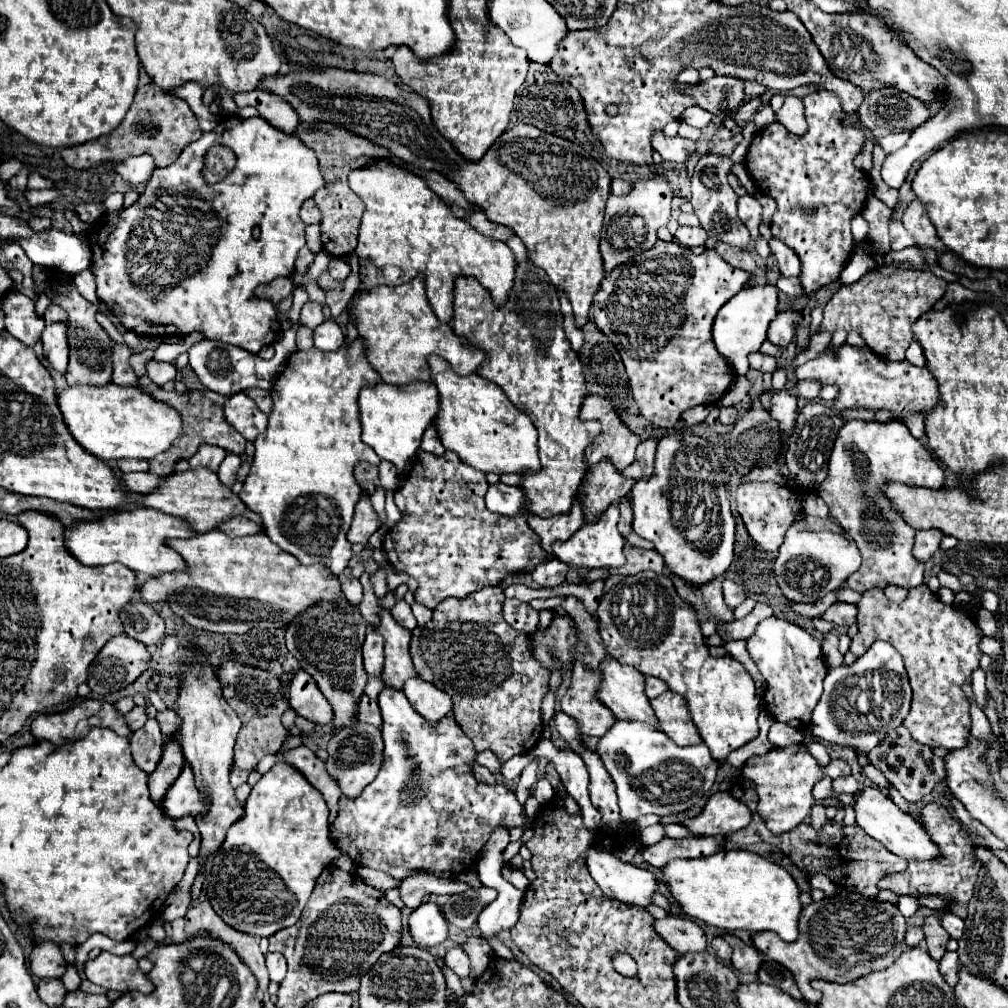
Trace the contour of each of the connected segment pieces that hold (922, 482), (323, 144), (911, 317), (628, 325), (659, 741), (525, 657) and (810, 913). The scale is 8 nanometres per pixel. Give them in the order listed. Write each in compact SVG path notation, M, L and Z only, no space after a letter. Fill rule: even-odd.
M848 420L838 432L828 468L828 476L820 484L818 494L828 504L830 518L854 538L862 554L860 570L852 574L846 584L856 592L886 588L888 584L902 588L920 586L924 580L924 562L916 560L912 554L916 530L906 526L904 518L888 506L888 498L880 494L880 486L884 486L884 482L904 482L940 490L946 482L940 464L900 420Z
M304 122L298 124L298 136L302 138L302 142L310 148L316 150L318 154L318 162L320 162L320 170L322 176L326 180L326 186L322 190L318 190L314 194L314 200L322 212L322 244L324 244L324 252L328 252L330 256L346 256L352 254L356 248L356 234L358 234L358 226L362 220L362 212L364 212L364 204L362 200L350 190L348 186L348 172L352 168L360 168L364 164L368 164L372 158L390 158L392 162L402 162L398 158L394 158L388 150L374 146L372 142L368 142L366 138L360 138L348 130L340 130L334 128L330 124L316 124L316 126L306 126Z
M878 266L876 270L862 276L858 282L848 284L848 286L840 286L832 294L832 298L824 306L824 318L822 318L820 330L822 332L836 332L836 330L842 328L846 332L858 332L866 340L866 344L872 352L876 352L878 356L884 356L888 360L900 362L900 360L904 360L904 352L906 352L908 344L914 340L914 334L912 334L914 322L922 314L926 314L938 300L944 298L946 286L948 284L932 272L910 270L910 268L894 268L894 266Z
M688 250L686 254L690 254L692 280L682 270L664 270L658 260L646 262L644 252L638 264L632 258L602 280L590 312L596 326L616 344L622 356L640 414L662 428L674 428L680 414L688 408L718 402L732 386L734 372L714 348L710 330L716 312L750 278L748 272L730 266L714 250L704 250L700 256ZM664 274L676 274L676 282L670 282Z
M618 720L598 742L596 752L602 756L606 770L618 786L620 814L624 822L636 822L644 814L668 816L686 812L712 788L718 762L710 756L708 746L676 746L660 730L642 722Z
M500 586L478 590L474 594L468 594L464 600L446 598L436 606L434 616L428 624L412 630L410 656L418 678L450 694L454 702L454 720L460 724L464 734L472 738L474 748L478 752L492 750L500 760L506 762L516 754L530 752L542 738L544 726L540 718L540 704L548 692L550 672L538 666L538 662L534 660L532 648L528 644L528 634L514 630L502 618L502 604L504 592Z
M850 892L846 896L822 898L820 902L804 906L800 914L800 936L796 942L784 942L772 932L752 934L752 940L760 952L768 954L794 974L794 980L808 1004L818 1004L820 992L812 988L812 980L818 978L844 984L862 978L864 974L886 970L906 950L906 930L906 918L900 914L896 904ZM848 952L854 954L852 966L848 964Z

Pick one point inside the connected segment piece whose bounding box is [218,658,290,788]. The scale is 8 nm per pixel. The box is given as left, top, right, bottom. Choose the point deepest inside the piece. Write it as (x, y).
(257, 697)

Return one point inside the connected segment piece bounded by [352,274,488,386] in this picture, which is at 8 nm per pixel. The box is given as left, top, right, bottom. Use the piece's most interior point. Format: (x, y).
(401, 330)

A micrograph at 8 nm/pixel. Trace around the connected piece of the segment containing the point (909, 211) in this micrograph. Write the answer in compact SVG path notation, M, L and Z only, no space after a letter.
M914 200L912 204L906 206L902 224L908 230L908 234L916 240L918 248L932 248L936 254L940 254L940 250L946 250L942 240L936 236L936 230L932 226L932 222L928 220L924 206L918 200Z

